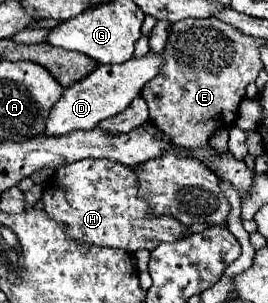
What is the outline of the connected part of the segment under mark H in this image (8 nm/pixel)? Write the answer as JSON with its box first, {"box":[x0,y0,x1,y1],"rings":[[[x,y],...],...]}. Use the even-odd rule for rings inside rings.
{"box":[44,159,188,252],"rings":[[[84,159],[64,164],[55,170],[50,186],[44,188],[44,210],[56,220],[64,222],[70,238],[82,244],[122,248],[136,252],[140,248],[154,250],[160,242],[180,240],[188,228],[172,216],[150,216],[148,204],[136,196],[138,180],[134,170],[106,159]]]}

